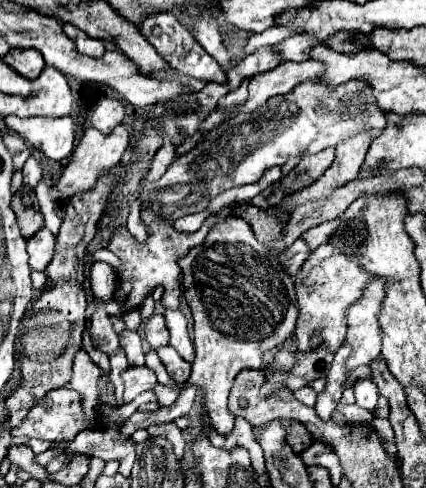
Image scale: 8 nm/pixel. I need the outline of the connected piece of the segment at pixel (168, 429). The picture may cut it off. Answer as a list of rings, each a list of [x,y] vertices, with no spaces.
[[[175,423],[149,425],[149,427],[147,427],[147,433],[149,433],[149,435],[163,435],[163,437],[167,437],[167,439],[173,443],[173,447],[175,447],[175,453],[177,453],[177,457],[179,457],[179,459],[183,457],[185,439],[183,439],[183,433],[181,433],[181,429],[179,429]]]

